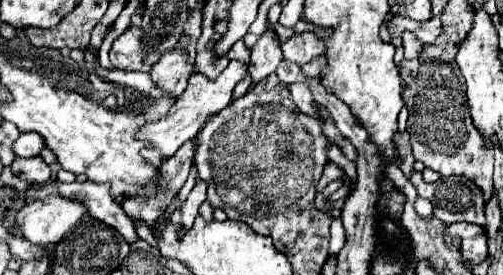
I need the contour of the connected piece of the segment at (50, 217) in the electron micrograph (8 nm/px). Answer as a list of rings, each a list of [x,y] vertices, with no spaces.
[[[60,195],[36,199],[24,205],[16,215],[16,225],[24,239],[38,247],[56,245],[80,219],[88,215],[78,201]]]

